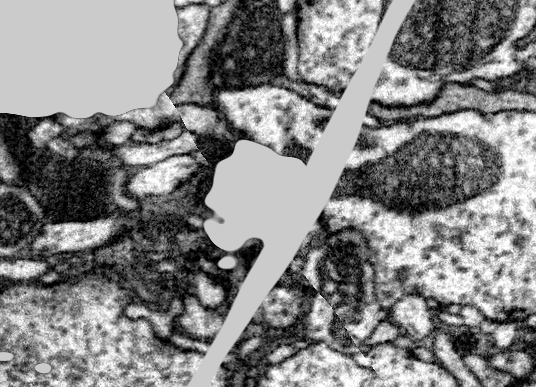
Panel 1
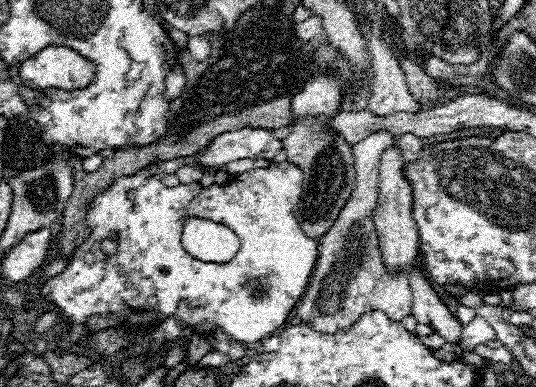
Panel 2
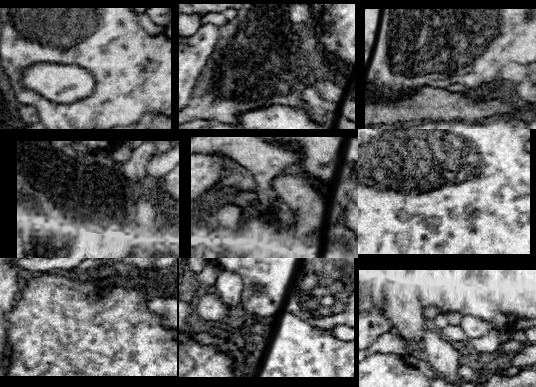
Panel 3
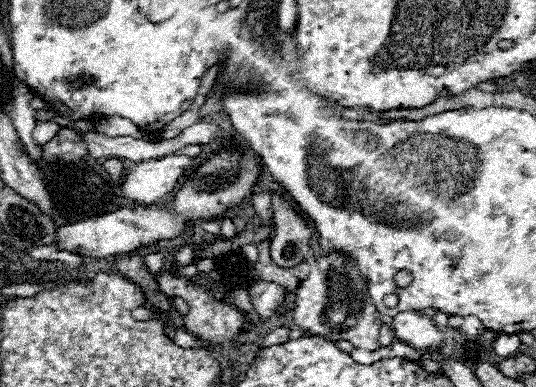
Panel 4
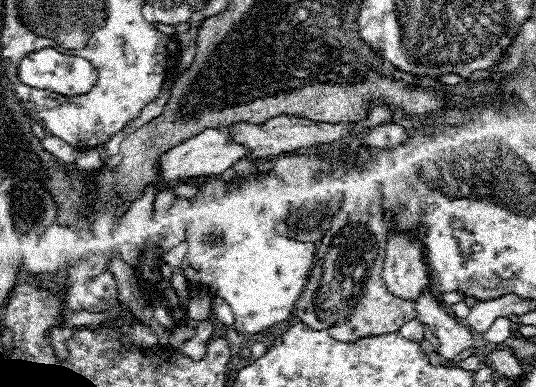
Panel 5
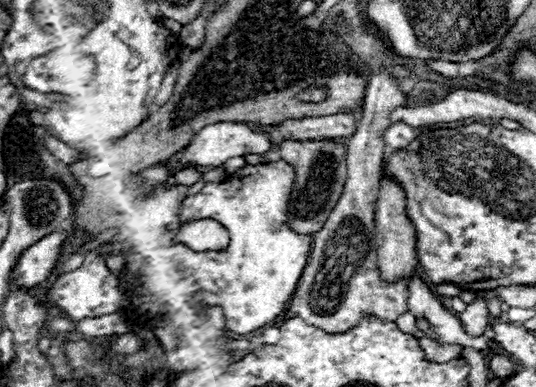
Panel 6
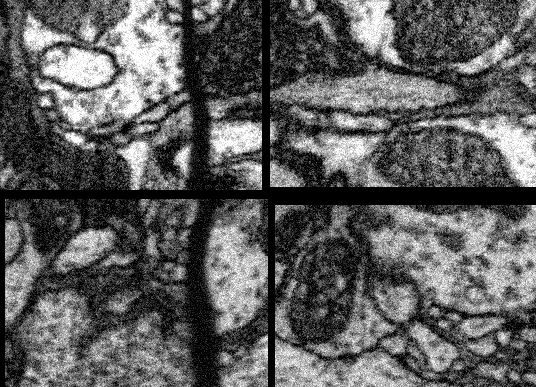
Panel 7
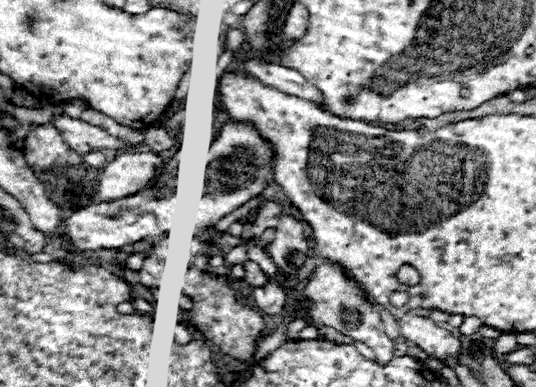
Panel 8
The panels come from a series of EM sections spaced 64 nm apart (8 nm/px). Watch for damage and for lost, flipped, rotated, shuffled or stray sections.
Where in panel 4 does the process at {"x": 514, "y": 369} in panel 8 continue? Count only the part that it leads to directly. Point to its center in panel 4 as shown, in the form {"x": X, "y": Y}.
{"x": 535, "y": 385}

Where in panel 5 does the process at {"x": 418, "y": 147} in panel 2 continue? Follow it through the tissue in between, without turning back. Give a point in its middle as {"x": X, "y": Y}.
{"x": 388, "y": 137}

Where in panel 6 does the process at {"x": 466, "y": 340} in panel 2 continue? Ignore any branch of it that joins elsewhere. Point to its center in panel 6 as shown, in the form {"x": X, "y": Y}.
{"x": 475, "y": 325}

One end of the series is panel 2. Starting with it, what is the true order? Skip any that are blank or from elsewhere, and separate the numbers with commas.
2, 6, 5, 7, 3, 1, 4, 8

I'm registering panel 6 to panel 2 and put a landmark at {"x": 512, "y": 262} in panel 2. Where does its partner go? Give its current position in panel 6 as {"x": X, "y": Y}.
{"x": 510, "y": 256}

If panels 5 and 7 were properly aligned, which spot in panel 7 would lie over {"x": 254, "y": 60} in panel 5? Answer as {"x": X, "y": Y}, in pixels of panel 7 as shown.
{"x": 241, "y": 56}

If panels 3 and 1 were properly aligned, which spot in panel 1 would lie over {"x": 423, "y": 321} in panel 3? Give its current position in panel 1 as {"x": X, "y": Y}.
{"x": 428, "y": 308}

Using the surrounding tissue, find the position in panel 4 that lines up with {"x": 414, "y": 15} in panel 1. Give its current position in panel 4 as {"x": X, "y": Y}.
{"x": 409, "y": 16}

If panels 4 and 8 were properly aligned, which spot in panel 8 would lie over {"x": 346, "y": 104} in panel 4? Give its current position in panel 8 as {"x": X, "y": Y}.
{"x": 361, "y": 110}

